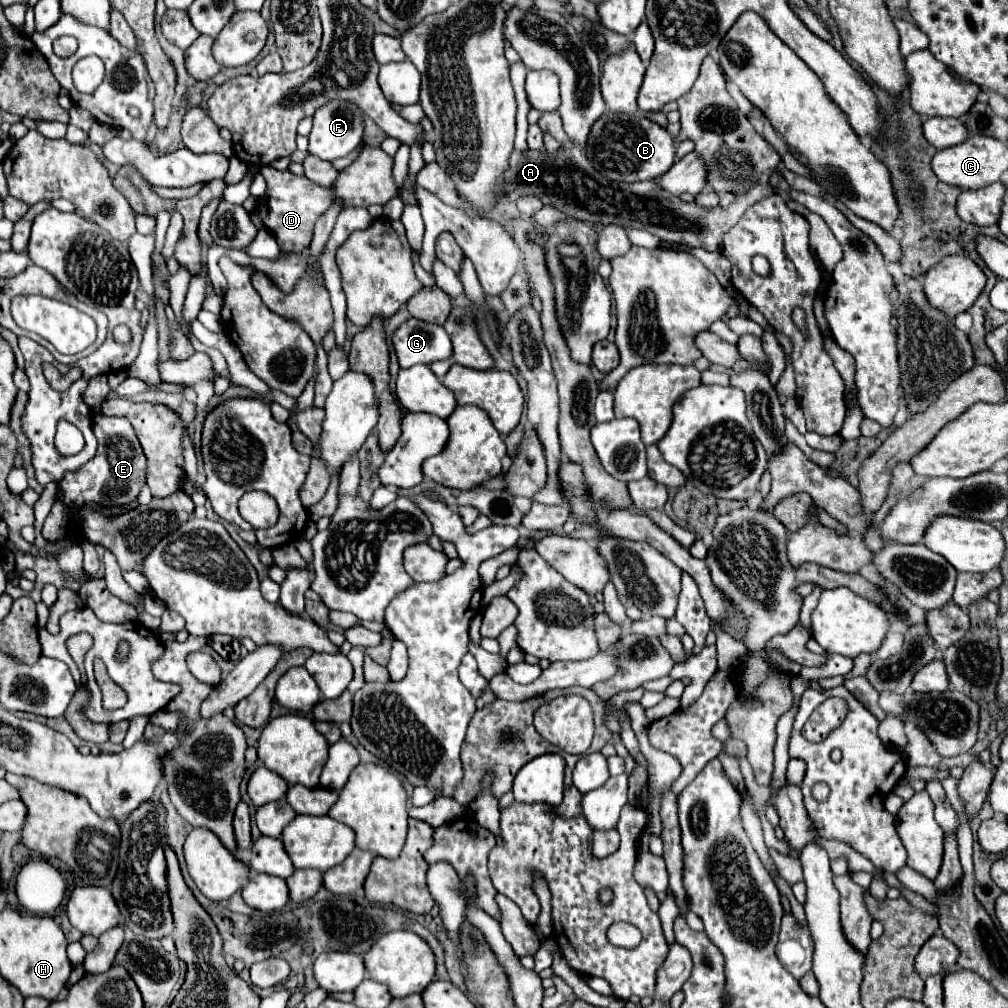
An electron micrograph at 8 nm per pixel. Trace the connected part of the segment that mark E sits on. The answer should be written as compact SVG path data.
M96 414L92 420L92 430L98 440L96 456L76 472L66 472L66 478L58 482L58 494L62 496L62 502L66 506L96 504L100 508L126 506L134 502L142 486L146 484L146 466L148 466L134 428L126 418L116 416L110 418L104 414Z

